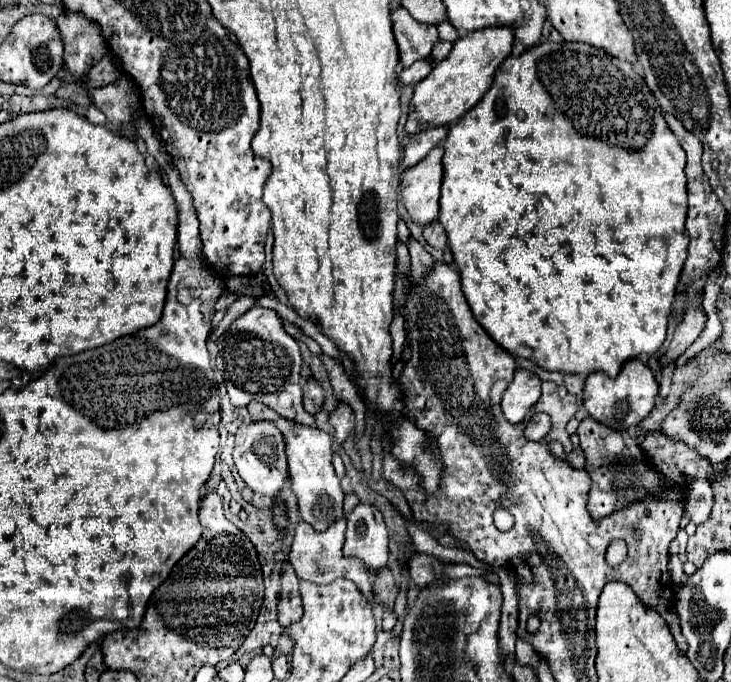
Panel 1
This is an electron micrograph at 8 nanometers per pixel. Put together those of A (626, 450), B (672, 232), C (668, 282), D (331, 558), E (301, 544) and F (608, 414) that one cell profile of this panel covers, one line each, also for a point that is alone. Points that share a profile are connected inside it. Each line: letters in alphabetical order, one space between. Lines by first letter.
A
B C
D E
F

